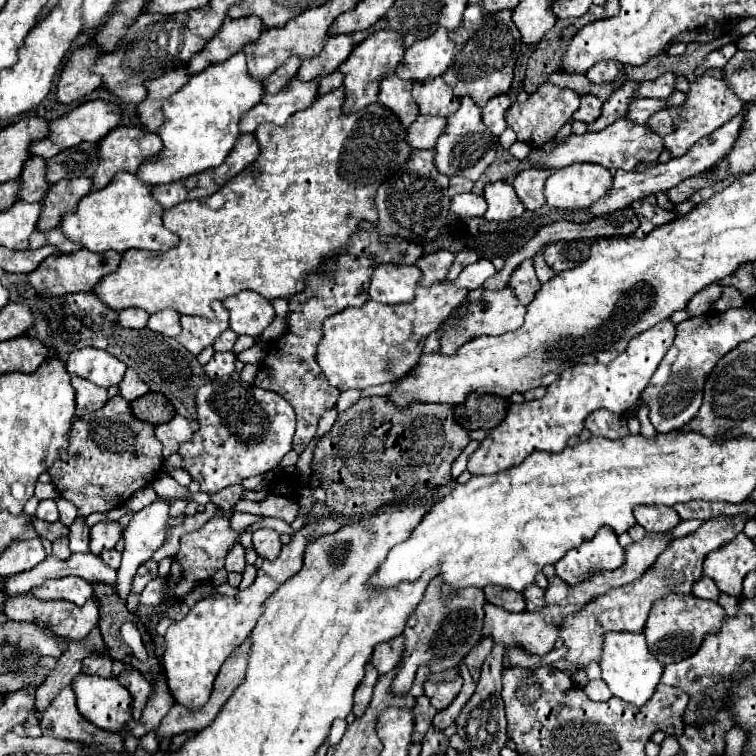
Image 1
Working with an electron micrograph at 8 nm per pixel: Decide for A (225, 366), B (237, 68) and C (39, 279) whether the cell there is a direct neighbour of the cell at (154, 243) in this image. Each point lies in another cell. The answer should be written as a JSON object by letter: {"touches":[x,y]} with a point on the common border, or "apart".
{"A":"apart","B":{"touches":[143,180]},"C":{"touches":[88,249]}}

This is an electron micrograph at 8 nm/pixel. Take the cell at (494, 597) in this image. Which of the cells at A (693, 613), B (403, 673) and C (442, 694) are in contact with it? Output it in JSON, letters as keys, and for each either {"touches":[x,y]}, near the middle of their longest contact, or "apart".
{"A":"apart","B":{"touches":[484,596]},"C":"apart"}

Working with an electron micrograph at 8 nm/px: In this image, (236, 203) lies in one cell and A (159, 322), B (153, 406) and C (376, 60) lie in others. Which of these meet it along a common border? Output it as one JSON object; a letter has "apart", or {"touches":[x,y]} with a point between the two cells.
{"A":{"touches":[166,308]},"B":"apart","C":{"touches":[352,111]}}

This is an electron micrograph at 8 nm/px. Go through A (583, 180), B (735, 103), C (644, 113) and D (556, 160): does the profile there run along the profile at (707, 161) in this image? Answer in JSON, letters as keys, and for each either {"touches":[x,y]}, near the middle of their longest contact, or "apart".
{"A":{"touches":[603,195]},"B":{"touches":[710,133]},"C":"apart","D":{"touches":[623,169]}}

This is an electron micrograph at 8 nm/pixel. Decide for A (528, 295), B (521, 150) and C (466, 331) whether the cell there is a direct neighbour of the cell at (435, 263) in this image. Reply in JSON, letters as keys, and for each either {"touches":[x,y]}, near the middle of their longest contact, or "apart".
{"A":"apart","B":"apart","C":"apart"}

